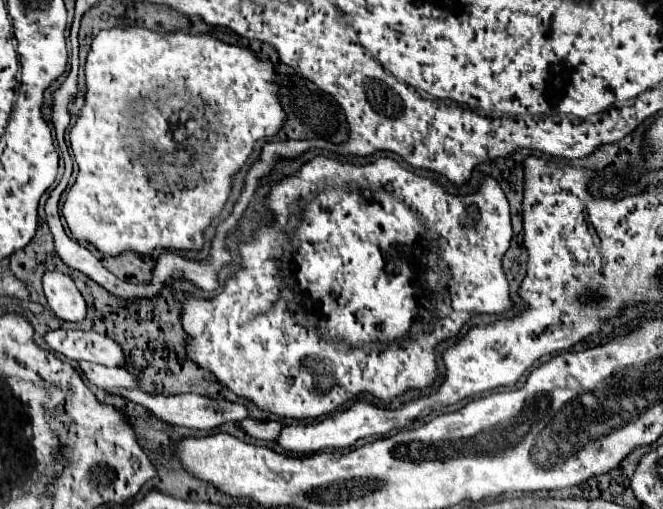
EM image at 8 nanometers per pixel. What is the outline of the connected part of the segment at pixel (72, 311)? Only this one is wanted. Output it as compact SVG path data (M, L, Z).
M48 271L44 275L44 293L50 309L62 321L84 321L86 319L86 301L72 277L60 271Z

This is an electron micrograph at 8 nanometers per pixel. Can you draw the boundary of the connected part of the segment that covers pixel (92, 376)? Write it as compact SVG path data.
M78 361L80 369L84 371L86 379L94 385L98 385L100 389L110 389L110 387L138 387L136 377L132 377L132 373L128 373L124 367L106 367L106 365L98 365L98 363L90 363L90 361Z

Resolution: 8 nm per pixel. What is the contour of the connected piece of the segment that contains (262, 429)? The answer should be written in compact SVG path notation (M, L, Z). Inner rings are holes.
M244 417L242 421L236 421L236 427L242 429L246 435L254 437L254 439L264 439L264 441L272 441L276 437L276 433L280 433L282 423L278 421L256 421L250 417Z

